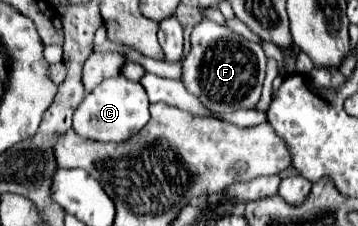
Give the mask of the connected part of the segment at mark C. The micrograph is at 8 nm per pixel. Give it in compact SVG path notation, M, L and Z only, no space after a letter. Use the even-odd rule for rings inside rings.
M123 75L105 79L91 93L85 95L73 115L73 131L93 141L127 141L139 133L149 121L149 99L141 83L129 81Z

